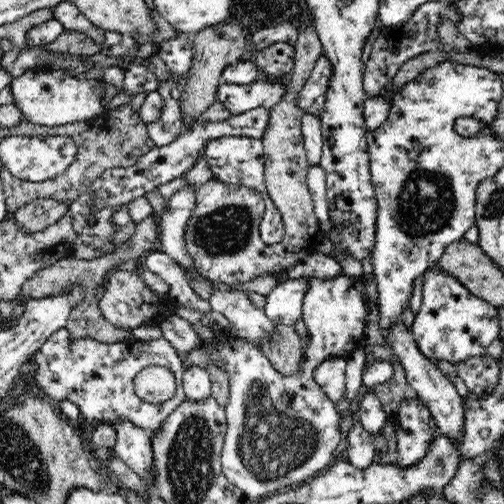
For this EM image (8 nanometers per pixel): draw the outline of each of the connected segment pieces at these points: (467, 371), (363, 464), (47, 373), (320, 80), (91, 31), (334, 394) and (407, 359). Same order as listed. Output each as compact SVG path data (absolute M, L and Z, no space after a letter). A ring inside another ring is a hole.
M487 354L467 358L457 362L457 374L468 390L478 396L486 396L494 390L499 379L499 361Z
M356 423L348 432L347 440L348 446L346 453L347 461L359 468L364 470L368 468L374 460L374 438L375 436L366 432L362 425Z
M66 327L60 329L34 354L34 362L38 366L34 376L37 382L35 388L43 392L47 398L60 403L64 400L73 402L84 418L109 425L114 425L122 419L130 421L138 428L149 430L150 434L160 430L170 414L184 400L182 377L185 368L178 356L179 352L165 337L150 342L131 338L127 343L102 343L86 337L76 342L76 350L73 352L75 341L71 339ZM150 365L160 365L174 373L176 392L170 400L160 405L143 401L135 393L134 377Z
M325 56L316 60L315 68L310 77L299 90L297 105L304 113L319 116L324 110L326 91L332 78L332 66Z
M72 1L62 2L52 7L52 18L60 21L65 30L80 30L95 42L100 44L104 42L106 30L94 26Z
M332 357L324 360L316 370L314 370L314 380L326 396L334 403L340 402L342 396L346 394L345 381L346 361L342 357Z
M404 322L394 323L391 329L388 336L386 336L386 339L388 339L386 345L394 351L397 360L403 366L409 390L424 401L429 413L432 414L434 421L437 423L438 432L448 435L457 445L457 442L461 439L459 436L463 431L464 424L462 397L460 397L450 379L434 364L435 361L424 357L422 350L420 350L414 339L413 333L404 325Z

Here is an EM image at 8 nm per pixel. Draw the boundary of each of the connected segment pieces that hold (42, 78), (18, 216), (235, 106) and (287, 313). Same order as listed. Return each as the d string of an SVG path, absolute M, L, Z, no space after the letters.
M34 68L11 80L13 102L26 115L26 121L53 127L95 120L100 114L106 113L106 108L102 105L104 89L100 87L98 79L87 80L65 74L67 73L51 68Z
M54 197L37 198L19 208L14 213L14 219L22 231L38 232L66 216L70 206L70 203L58 201Z
M272 79L254 81L243 86L221 83L218 84L216 98L230 111L230 114L239 115L260 107L271 109L284 98L287 87L288 81Z
M311 278L286 280L277 284L273 292L265 298L263 312L270 321L293 325L302 316L303 301L306 292L310 289Z

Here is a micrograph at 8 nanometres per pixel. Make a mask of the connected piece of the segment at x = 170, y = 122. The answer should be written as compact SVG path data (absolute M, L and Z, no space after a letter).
M160 81L157 91L163 100L163 105L158 117L158 120L151 122L146 125L148 136L155 142L155 146L164 146L174 142L182 134L182 115L179 109L179 103L174 97L172 97L172 87L174 86L174 81Z

